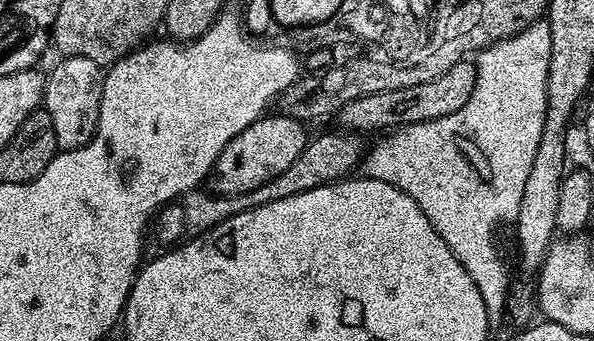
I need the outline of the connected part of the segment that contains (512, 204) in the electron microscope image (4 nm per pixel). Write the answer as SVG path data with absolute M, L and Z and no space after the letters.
M541 18L516 36L484 48L474 63L476 85L462 110L454 110L454 114L430 122L405 124L381 135L377 139L381 140L365 151L362 172L364 168L363 175L367 179L390 182L390 186L402 190L402 194L414 198L414 202L422 206L422 214L430 218L430 226L438 230L442 242L450 246L454 258L458 258L466 274L474 278L474 286L478 286L478 294L482 294L482 302L486 302L489 317L496 318L505 315L510 300L508 268L496 245L496 227L499 224L511 225L520 213L526 178L530 178L530 166L534 163L534 154L538 154L538 142L542 142L550 70L550 26L547 19Z

